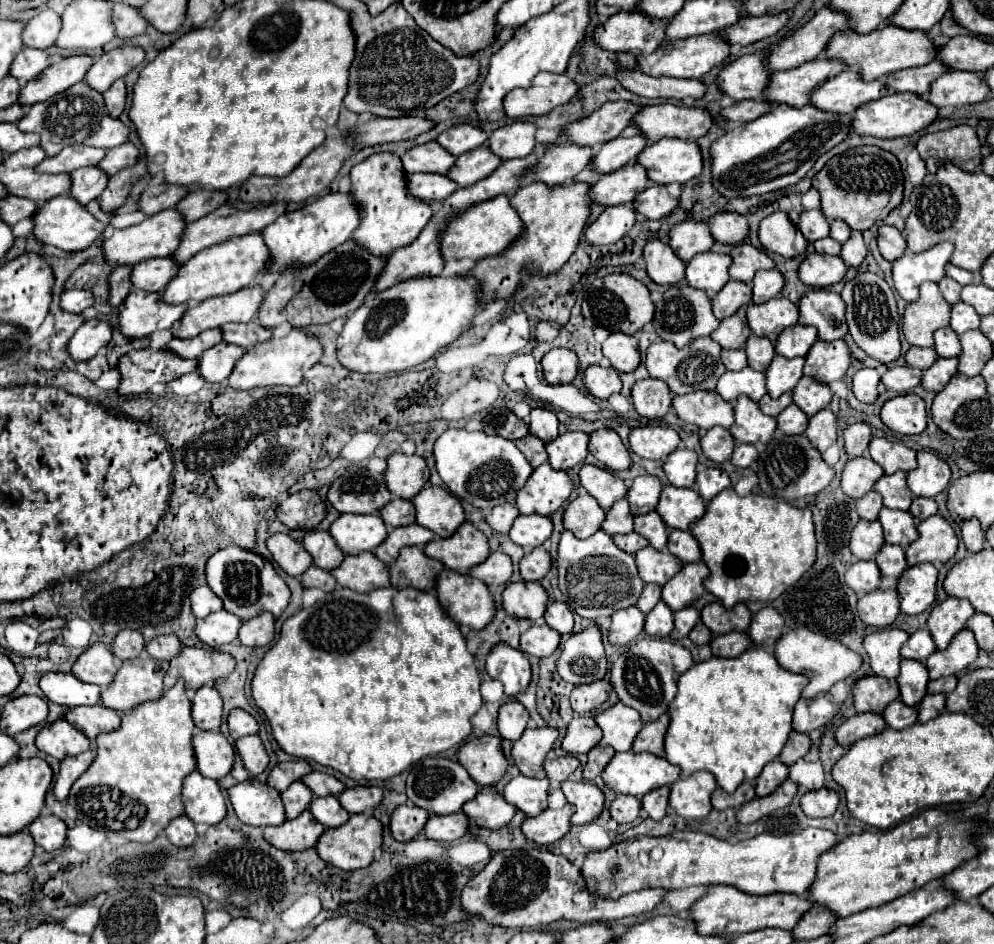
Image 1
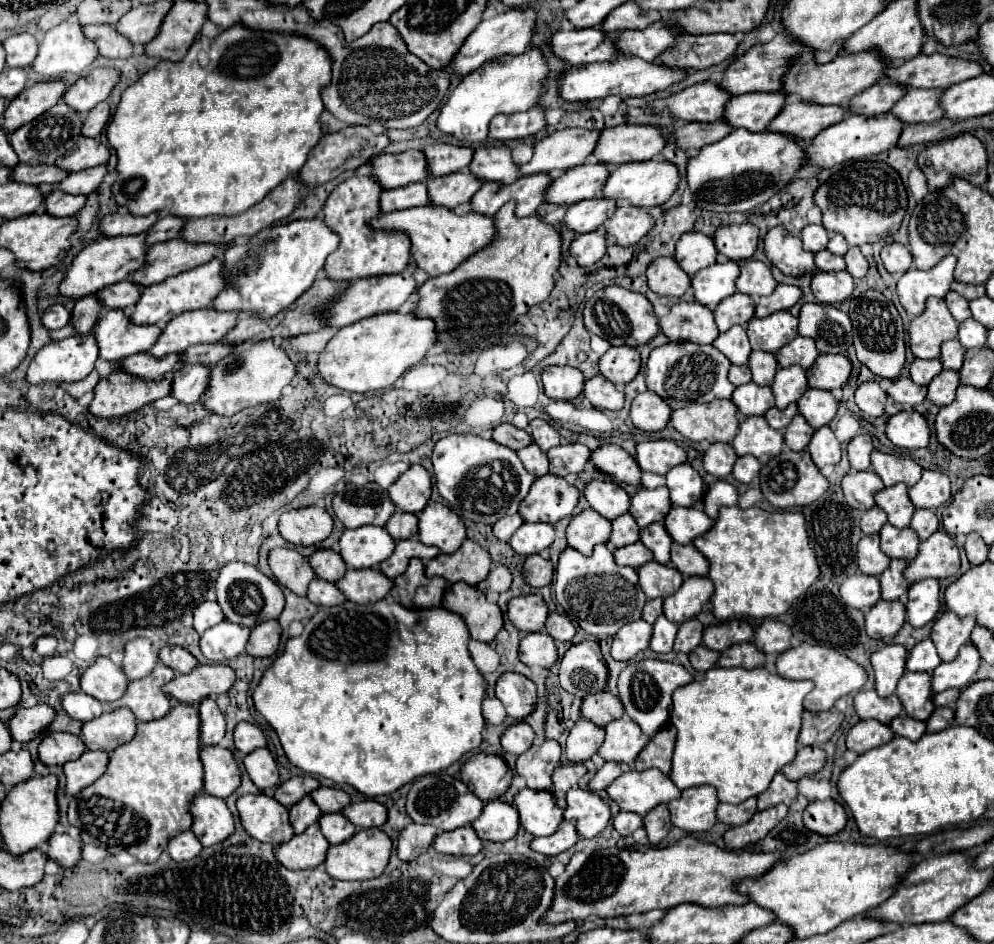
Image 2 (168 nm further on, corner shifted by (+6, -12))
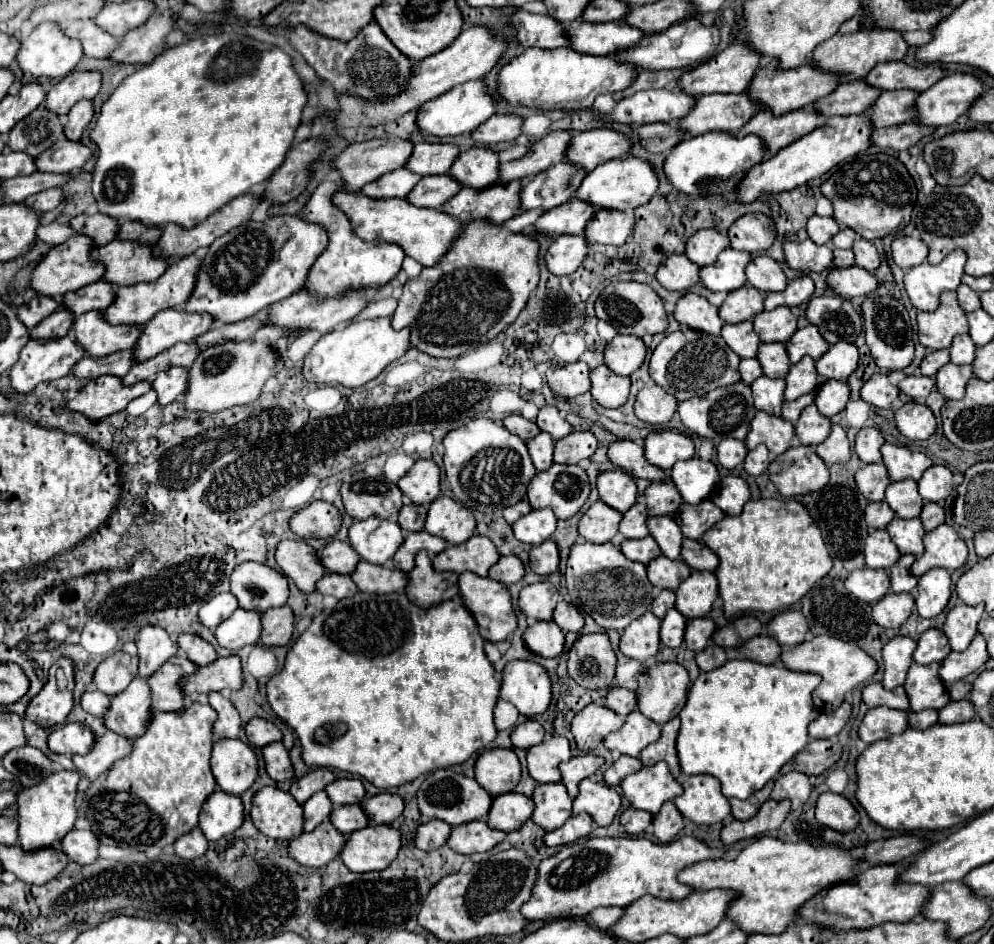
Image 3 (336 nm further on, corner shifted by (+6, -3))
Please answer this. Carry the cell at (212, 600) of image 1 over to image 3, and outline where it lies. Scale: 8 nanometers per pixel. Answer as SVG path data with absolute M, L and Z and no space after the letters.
M220 593L200 607L198 617L202 625L206 625L208 629L214 629L218 623L222 623L222 619L230 617L234 609L238 609L238 601L234 599L234 595Z

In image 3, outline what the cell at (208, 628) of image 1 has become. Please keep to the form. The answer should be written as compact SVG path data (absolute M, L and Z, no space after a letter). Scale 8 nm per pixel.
M236 609L226 621L214 629L214 637L220 647L242 649L260 641L260 613Z

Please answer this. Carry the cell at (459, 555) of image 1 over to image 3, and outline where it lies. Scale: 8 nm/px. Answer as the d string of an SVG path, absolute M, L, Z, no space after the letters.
M474 535L460 545L450 545L432 559L436 571L464 573L464 569L490 569L498 561L498 551L488 537Z

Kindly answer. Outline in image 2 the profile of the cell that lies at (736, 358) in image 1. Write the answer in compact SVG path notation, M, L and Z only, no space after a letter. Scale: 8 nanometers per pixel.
M732 366L728 378L734 386L742 386L746 382L752 382L752 372L750 372L748 366Z

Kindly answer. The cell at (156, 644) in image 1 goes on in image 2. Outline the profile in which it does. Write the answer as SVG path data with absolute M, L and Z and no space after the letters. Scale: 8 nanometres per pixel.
M166 646L158 654L160 654L160 660L166 666L170 666L176 674L188 674L198 666L198 660L180 646Z

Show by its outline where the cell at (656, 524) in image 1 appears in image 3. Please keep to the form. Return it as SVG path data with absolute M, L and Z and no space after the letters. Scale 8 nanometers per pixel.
M648 517L646 525L662 553L670 559L678 559L682 547L682 531L678 531L678 523L672 517Z

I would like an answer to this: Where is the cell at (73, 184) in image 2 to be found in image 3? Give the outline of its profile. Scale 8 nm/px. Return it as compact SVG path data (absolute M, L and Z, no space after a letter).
M36 171L32 175L22 175L22 177L14 177L14 179L6 179L4 181L4 191L6 197L14 203L24 201L26 197L44 191L44 189L52 189L52 187L62 187L66 185L74 175L72 173L42 173Z

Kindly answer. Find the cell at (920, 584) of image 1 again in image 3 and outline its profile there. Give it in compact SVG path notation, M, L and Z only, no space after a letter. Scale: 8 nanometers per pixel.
M930 569L918 579L916 607L920 617L936 617L950 599L950 573L946 569Z

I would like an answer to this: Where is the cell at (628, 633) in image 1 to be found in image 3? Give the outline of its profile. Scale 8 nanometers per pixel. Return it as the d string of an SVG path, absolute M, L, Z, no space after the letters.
M646 611L642 617L634 619L620 635L620 651L626 657L638 659L642 663L652 659L658 653L660 645L658 629L660 629L660 619L654 613Z

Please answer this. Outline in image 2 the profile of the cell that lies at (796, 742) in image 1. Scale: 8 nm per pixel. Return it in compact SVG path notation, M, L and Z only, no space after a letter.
M802 746L796 758L782 768L782 774L788 780L800 780L804 776L812 776L820 772L824 762L826 762L826 752L820 746Z

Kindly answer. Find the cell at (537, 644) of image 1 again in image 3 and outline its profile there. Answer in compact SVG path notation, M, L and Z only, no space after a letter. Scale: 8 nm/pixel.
M538 621L522 635L526 647L540 657L558 657L564 647L564 633L554 621Z

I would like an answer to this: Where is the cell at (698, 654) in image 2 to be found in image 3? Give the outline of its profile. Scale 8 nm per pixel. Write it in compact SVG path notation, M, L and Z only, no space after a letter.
M710 643L704 651L696 653L696 663L702 671L712 671L716 667L720 667L722 663L726 663L726 651L714 643Z

